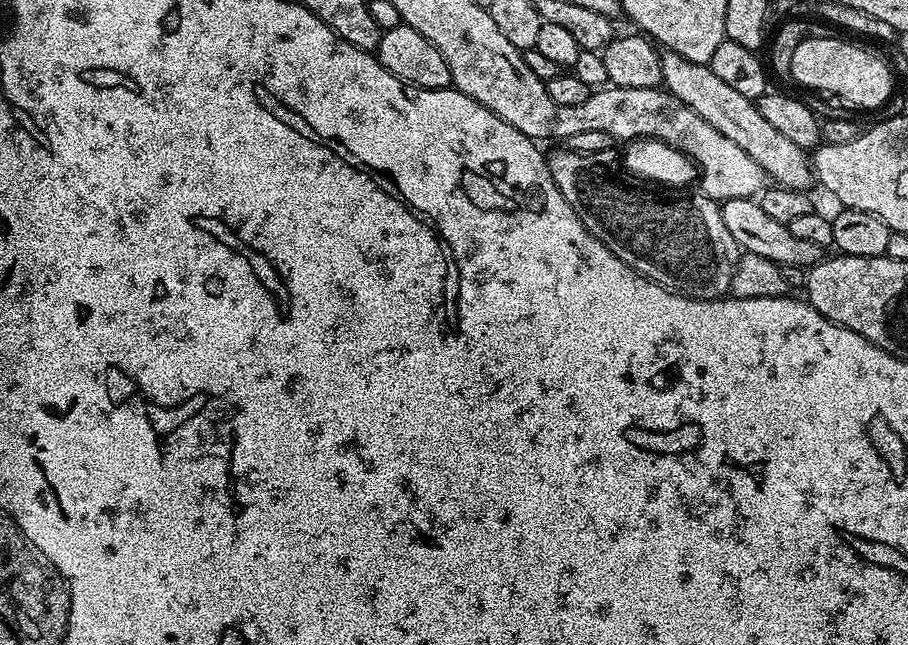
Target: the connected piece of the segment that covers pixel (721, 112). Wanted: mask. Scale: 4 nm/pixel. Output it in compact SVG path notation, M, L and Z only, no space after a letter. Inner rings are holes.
M667 50L660 52L660 61L662 84L666 91L674 94L678 102L686 102L686 106L690 106L698 118L706 118L706 122L710 122L718 134L726 134L730 142L735 142L745 154L750 154L750 158L762 166L765 177L773 185L801 190L813 187L814 173L809 153L790 142L781 131L774 130L759 113L757 101L746 98L746 94L738 94L738 90L722 82L722 78L718 78L718 74L714 74L707 64L690 62L690 58L682 58L682 54Z

